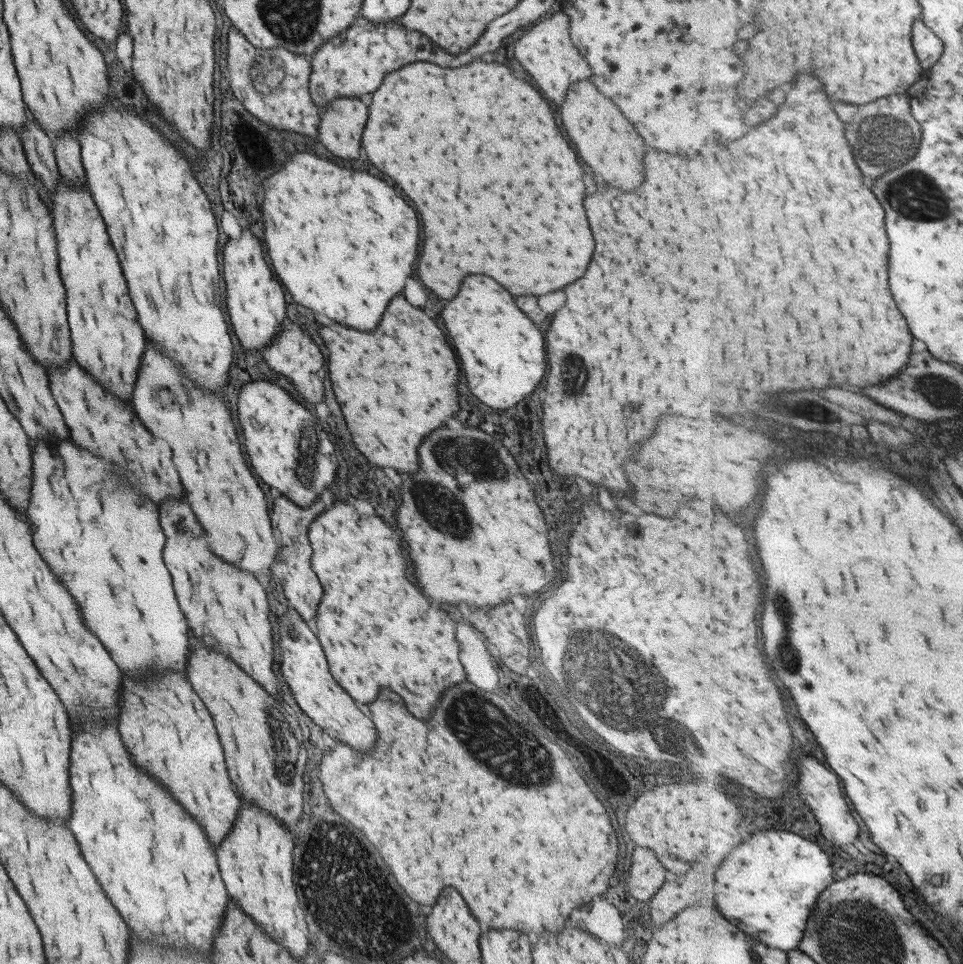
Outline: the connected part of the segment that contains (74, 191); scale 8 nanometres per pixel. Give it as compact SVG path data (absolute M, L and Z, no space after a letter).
M61 178L52 193L51 214L57 240L59 270L67 294L71 356L107 392L123 400L131 400L144 356L144 332L128 294L118 255L87 184L85 182L81 186L73 186Z

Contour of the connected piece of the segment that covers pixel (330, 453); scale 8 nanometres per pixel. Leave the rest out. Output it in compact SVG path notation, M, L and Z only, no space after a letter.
M250 382L242 386L238 422L244 434L244 450L255 475L298 507L310 507L332 484L338 468L334 444L320 422L285 389L270 382Z

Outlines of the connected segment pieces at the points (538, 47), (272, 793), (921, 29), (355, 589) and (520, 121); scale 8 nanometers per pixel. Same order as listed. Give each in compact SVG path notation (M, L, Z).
M563 11L550 14L544 20L531 24L518 38L514 50L518 62L526 68L530 76L534 76L534 82L544 92L544 96L556 104L562 104L562 100L566 98L566 90L572 82L588 79L592 74L590 65L571 40L570 25L571 20Z
M198 644L188 660L188 678L196 694L202 698L202 702L214 718L216 732L224 749L228 777L238 798L267 810L283 826L292 828L298 822L302 812L302 796L304 796L302 772L306 768L306 756L300 756L300 740L296 740L296 736L302 736L302 732L300 732L298 720L294 720L294 716L288 712L290 706L284 706L282 699L268 696L264 692L264 687L260 688L256 681L246 676L232 660L228 660L222 654L210 652L204 644Z
M924 18L918 20L915 25L914 42L924 69L934 68L946 50L942 37L927 26Z
M344 502L319 514L309 526L308 536L314 548L312 570L324 586L316 636L324 648L334 680L360 704L376 700L382 688L390 688L404 698L406 708L416 718L430 718L442 692L464 682L466 674L458 660L460 646L456 642L456 624L444 622L446 612L434 610L418 590L418 584L410 580L410 572L406 572L408 560L400 538L380 518L360 518L356 510Z
M430 62L408 64L384 76L382 86L372 94L372 102L368 110L370 110L370 116L364 128L364 136L362 136L366 156L378 170L394 178L400 184L400 188L408 194L408 198L414 202L414 206L418 208L418 214L424 226L422 230L424 244L422 244L420 260L418 260L418 276L434 294L438 294L440 298L454 298L458 294L462 278L466 278L468 274L486 274L498 280L510 294L516 294L516 296L548 294L578 280L586 272L588 262L594 254L594 240L592 240L590 226L586 220L586 210L582 206L582 200L586 194L586 186L582 182L582 166L576 158L576 152L570 148L560 128L556 126L548 102L530 84L526 84L524 80L518 80L508 66L496 64L496 62L494 64L472 62L460 68L440 68Z

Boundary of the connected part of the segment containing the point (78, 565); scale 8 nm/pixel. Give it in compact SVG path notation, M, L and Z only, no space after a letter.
M41 436L39 440L34 440L32 443L31 460L33 462L33 478L32 489L30 490L30 502L28 509L26 510L27 516L34 524L33 538L34 547L38 549L40 556L44 559L44 562L50 567L50 570L57 576L59 582L61 582L72 596L76 600L76 604L80 606L82 610L82 618L84 618L84 624L86 628L98 636L104 644L104 648L110 652L112 660L116 662L116 666L126 674L126 676L144 676L148 670L154 670L154 668L162 668L162 670L174 670L174 672L186 672L186 660L190 656L190 640L188 640L188 626L186 626L186 620L184 620L184 614L182 610L178 608L178 602L176 602L176 594L172 590L172 578L170 578L170 572L166 570L164 566L164 560L162 560L162 550L164 550L164 544L166 544L166 536L162 532L162 526L158 522L158 512L156 512L156 506L150 504L150 502L142 502L140 496L132 490L126 490L124 486L120 486L120 480L114 478L114 468L116 466L110 466L106 464L104 460L100 460L96 454L86 452L85 449L79 448L71 438L61 438Z

